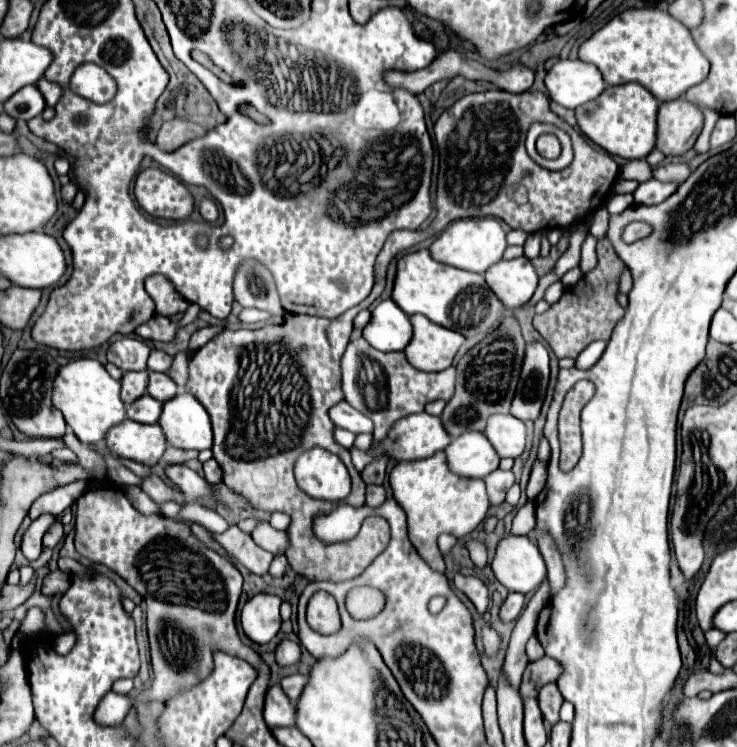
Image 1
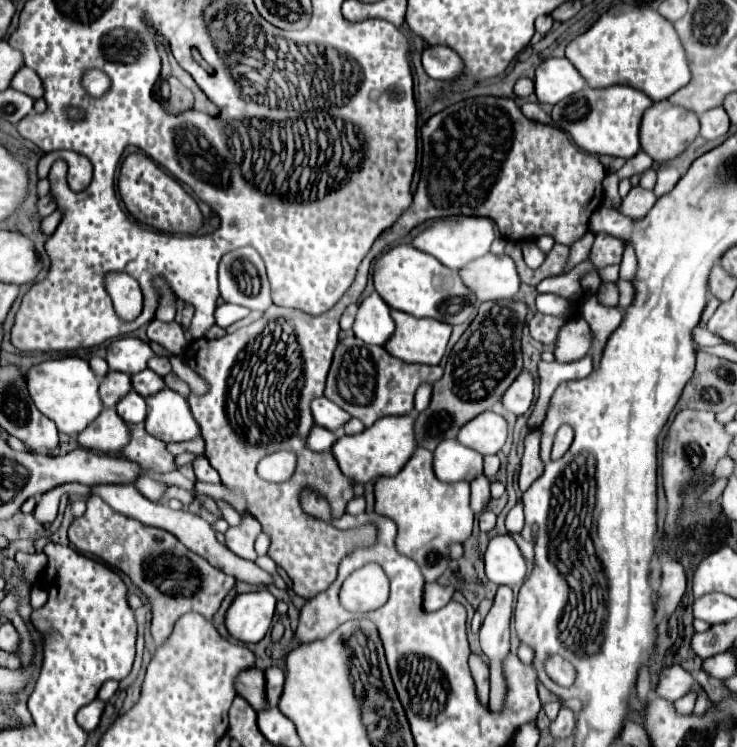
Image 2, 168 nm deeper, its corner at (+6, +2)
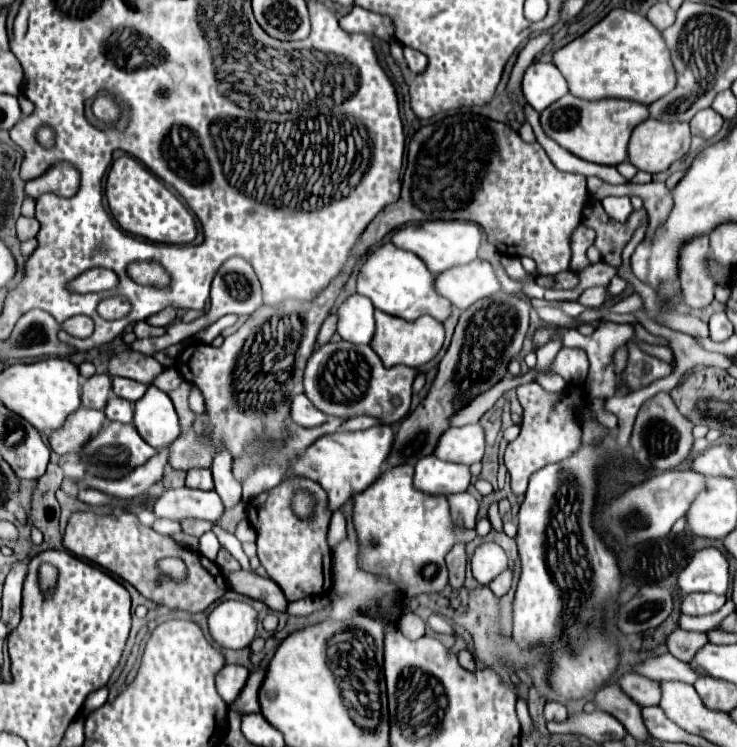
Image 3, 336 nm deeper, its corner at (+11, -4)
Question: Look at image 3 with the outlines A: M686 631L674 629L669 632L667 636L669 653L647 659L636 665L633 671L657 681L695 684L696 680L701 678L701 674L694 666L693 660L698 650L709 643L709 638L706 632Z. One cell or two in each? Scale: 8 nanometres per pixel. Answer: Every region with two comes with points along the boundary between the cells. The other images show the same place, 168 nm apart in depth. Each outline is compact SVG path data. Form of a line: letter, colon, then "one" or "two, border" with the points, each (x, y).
A: two, border (668, 653), (680, 659), (692, 664)

